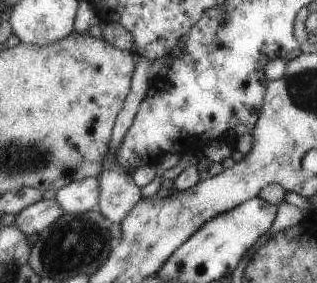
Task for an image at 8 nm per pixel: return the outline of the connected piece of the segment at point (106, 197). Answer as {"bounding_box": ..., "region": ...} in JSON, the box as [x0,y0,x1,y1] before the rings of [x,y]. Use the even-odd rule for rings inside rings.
{"bounding_box":[95,165,141,223],"region":[[[120,165],[103,169],[97,178],[98,204],[95,209],[109,223],[118,223],[132,209],[132,205],[141,199],[140,188],[134,185],[130,175]]]}

